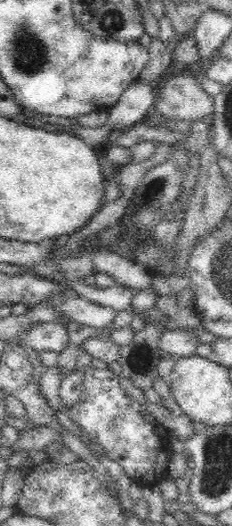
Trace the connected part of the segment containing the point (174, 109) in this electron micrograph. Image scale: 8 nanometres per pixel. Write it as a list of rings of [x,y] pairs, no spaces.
[[[174,75],[161,87],[152,112],[171,120],[199,121],[214,117],[214,101],[193,76]]]

